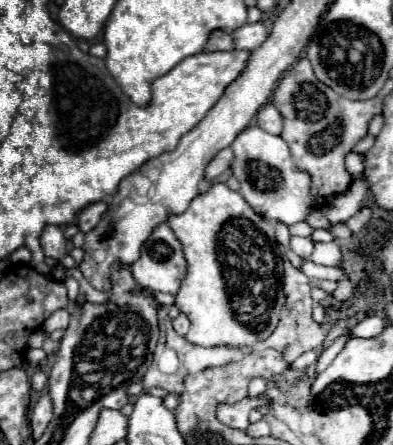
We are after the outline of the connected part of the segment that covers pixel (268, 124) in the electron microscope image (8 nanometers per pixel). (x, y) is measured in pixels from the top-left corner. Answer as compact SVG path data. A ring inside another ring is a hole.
M265 104L257 114L257 124L269 134L279 134L283 126L283 118L273 104Z

